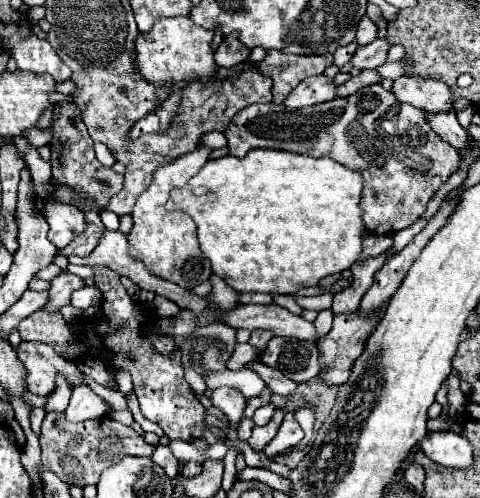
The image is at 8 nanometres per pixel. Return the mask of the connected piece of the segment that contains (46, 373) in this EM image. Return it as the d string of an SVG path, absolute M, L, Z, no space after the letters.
M22 341L16 347L18 357L22 359L28 377L26 385L28 391L34 395L50 395L56 389L56 375L62 375L68 379L70 387L78 387L84 383L82 371L78 371L76 363L70 363L62 359L50 345L46 343L34 343L34 341Z

